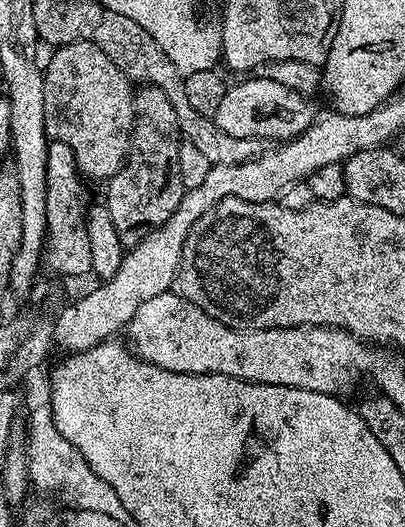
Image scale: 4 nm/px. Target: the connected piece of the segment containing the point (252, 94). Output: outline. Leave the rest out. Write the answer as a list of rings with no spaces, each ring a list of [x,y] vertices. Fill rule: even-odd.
[[[268,78],[245,80],[234,88],[233,85],[226,87],[223,102],[219,102],[219,110],[212,116],[212,120],[219,126],[219,130],[223,130],[223,134],[231,138],[284,142],[307,131],[314,122],[315,113],[305,98],[302,93],[293,92]]]

